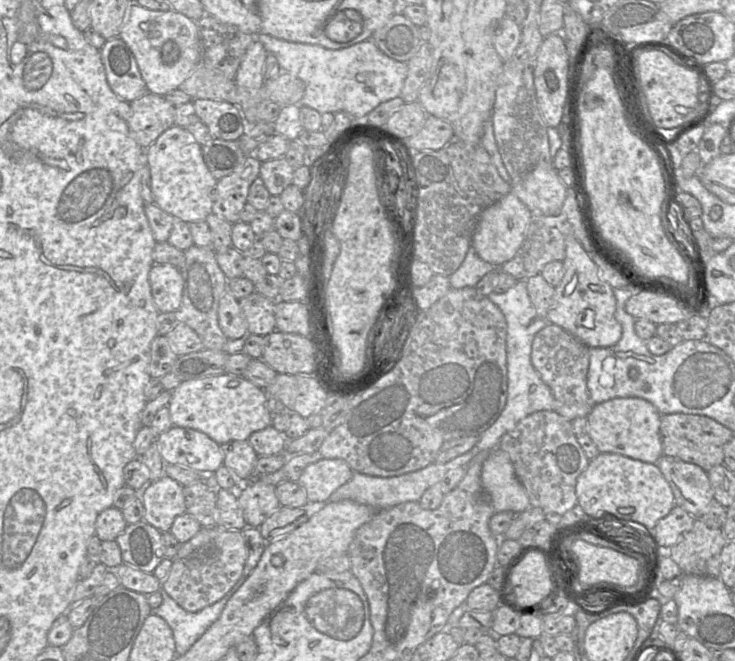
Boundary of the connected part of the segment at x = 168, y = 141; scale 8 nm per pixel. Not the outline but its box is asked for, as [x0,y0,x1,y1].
[144,125,217,223]

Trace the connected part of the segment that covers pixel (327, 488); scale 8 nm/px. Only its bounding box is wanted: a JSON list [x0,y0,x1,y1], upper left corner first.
[297,459,353,502]

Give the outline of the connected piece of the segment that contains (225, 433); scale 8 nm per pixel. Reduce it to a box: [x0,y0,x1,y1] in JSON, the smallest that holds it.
[168,373,272,445]

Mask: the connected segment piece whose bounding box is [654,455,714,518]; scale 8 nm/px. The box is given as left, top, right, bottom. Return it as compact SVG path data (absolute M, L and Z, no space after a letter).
M665 455L654 464L670 485L675 505L700 518L714 499L708 472L696 464Z

